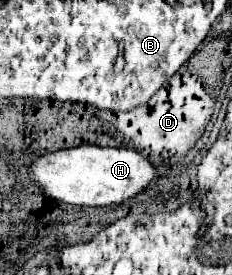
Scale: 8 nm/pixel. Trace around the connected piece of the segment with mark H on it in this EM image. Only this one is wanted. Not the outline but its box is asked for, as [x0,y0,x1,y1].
[29,146,157,206]

